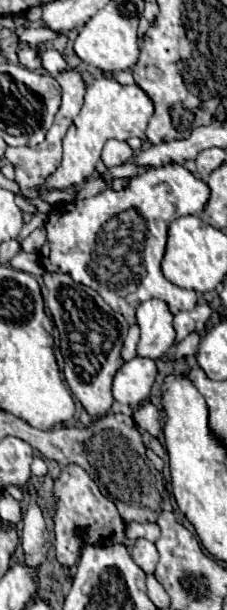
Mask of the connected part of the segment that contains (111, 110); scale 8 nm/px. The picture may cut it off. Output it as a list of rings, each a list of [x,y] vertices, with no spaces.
[[[112,77],[96,79],[92,85],[88,85],[82,111],[76,117],[76,123],[72,123],[72,127],[64,137],[62,163],[42,183],[40,193],[44,195],[46,191],[52,191],[52,189],[76,189],[78,185],[82,185],[88,177],[94,175],[96,163],[100,161],[102,145],[108,139],[126,141],[128,137],[140,137],[142,141],[146,141],[146,125],[152,113],[154,113],[154,105],[138,85],[130,85],[130,87],[120,85]]]

